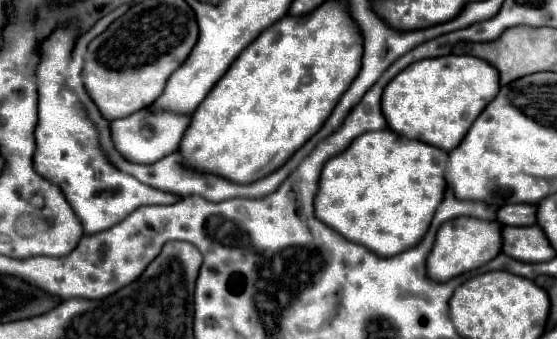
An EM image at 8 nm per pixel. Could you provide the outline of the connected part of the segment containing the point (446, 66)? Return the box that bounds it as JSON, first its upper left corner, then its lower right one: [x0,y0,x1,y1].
[383,56,499,150]

